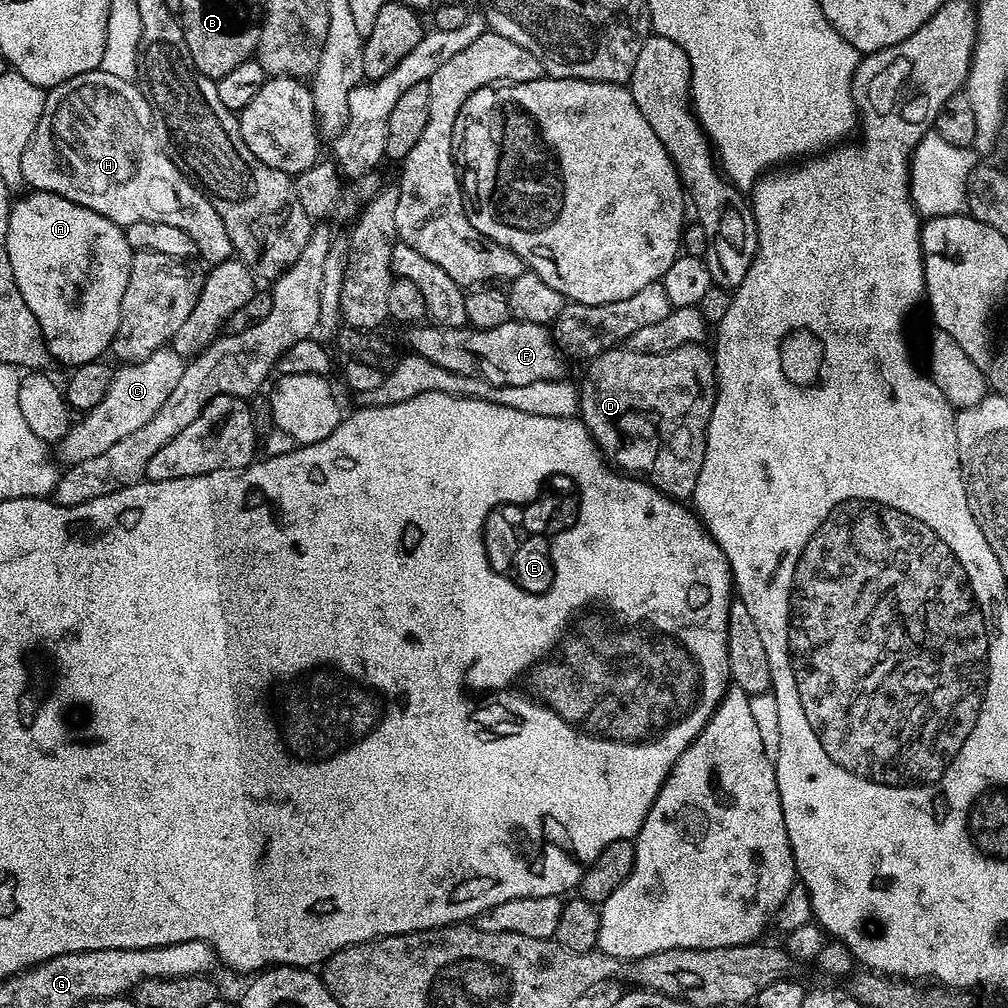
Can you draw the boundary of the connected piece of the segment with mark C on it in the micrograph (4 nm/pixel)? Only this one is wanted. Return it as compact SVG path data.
M165 346L158 349L150 358L140 360L137 364L127 362L121 363L112 373L110 390L106 393L106 398L94 406L94 410L83 413L68 429L67 434L58 441L60 448L59 459L65 465L86 462L86 458L95 458L97 454L103 454L105 450L110 450L110 446L115 446L122 442L134 430L139 430L141 426L146 426L154 414L162 407L162 402L170 398L174 386L178 386L184 373L185 357L173 352L171 347Z

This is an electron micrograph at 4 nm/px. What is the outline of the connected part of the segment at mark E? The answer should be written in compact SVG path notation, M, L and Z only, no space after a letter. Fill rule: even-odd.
M548 472L548 476L540 476L540 484L536 484L536 492L532 496L524 496L524 500L496 500L496 504L488 504L488 512L484 512L484 520L480 520L480 552L482 550L482 526L490 514L500 514L506 524L530 524L552 500L558 500L558 520L550 520L550 530L514 540L516 556L504 570L494 568L486 556L484 564L488 564L488 572L496 576L496 580L504 580L504 584L512 584L520 596L532 596L532 600L540 600L540 596L548 596L552 588L556 588L556 540L560 533L568 536L576 524L580 524L580 516L584 516L584 484L580 484L580 476L572 476L572 472Z

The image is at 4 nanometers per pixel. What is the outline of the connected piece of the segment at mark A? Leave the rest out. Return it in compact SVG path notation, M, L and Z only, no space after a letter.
M35 190L27 194L29 196L13 203L8 215L6 250L14 270L14 282L18 290L22 290L30 314L38 318L53 361L60 363L61 360L67 366L75 366L101 359L116 337L122 314L122 294L126 294L126 282L130 278L133 251L126 242L124 228L86 206L78 206L78 202L70 202L65 196Z

